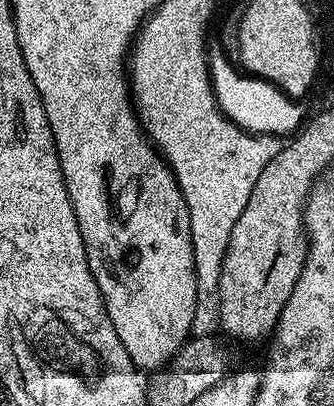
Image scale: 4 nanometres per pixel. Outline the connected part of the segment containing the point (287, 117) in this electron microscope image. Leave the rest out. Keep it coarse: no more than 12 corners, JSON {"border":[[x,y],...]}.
{"border":[[217,38],[207,46],[214,96],[255,135],[290,135],[302,103],[243,73]]}

